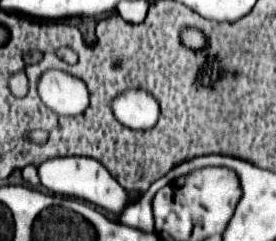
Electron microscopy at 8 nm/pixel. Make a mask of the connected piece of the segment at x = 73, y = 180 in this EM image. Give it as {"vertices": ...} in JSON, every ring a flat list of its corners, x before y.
{"vertices":[[53,157,53,159,43,161,37,167,37,175,39,175,41,185,55,195,77,197,77,199,89,201,89,203,99,205,113,213,123,211,123,207,127,203,125,189,111,177,111,173,99,161,95,161,91,157]]}

